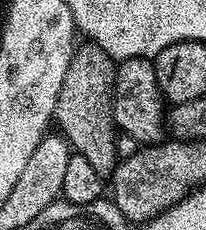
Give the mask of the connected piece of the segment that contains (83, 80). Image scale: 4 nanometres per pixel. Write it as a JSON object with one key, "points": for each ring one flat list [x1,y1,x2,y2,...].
{"points":[[83,43,76,48,65,80,61,82,61,95,57,95,57,107,53,118,59,124,58,132,66,137,74,152,85,155,99,173,110,175,120,160,115,146,117,126,115,123,115,66,117,62,101,47]]}

